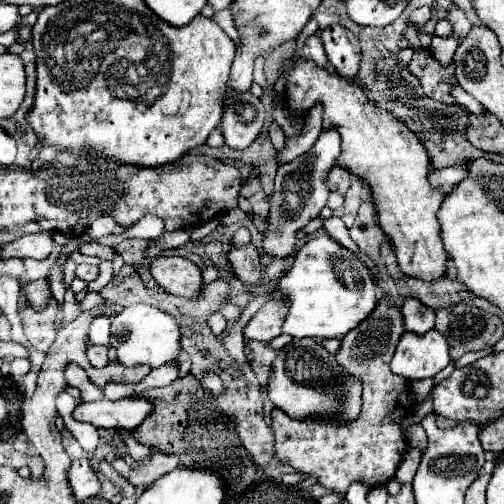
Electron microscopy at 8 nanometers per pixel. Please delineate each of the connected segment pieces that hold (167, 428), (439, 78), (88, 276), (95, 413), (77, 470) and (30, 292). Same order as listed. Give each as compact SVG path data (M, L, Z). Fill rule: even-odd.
M194 376L178 378L166 388L144 390L142 396L154 402L154 414L134 430L142 444L162 450L164 454L174 454L184 468L200 468L218 474L224 480L228 498L242 496L254 484L256 466L242 446L234 424L222 414L218 400L200 388Z
M416 50L408 68L414 76L418 76L420 84L424 86L424 94L428 94L438 102L448 102L448 104L452 102L450 86L456 84L454 64L450 64L448 68L442 68L432 54L422 54Z
M80 264L78 270L76 270L76 276L82 278L82 280L86 280L86 282L92 282L92 280L96 280L96 276L98 276L98 266Z
M120 398L82 402L72 416L78 422L88 422L96 428L126 428L134 430L152 412L152 402L146 398Z
M86 458L74 460L66 474L68 474L68 484L70 484L72 492L74 492L74 498L78 502L82 502L84 498L96 496L100 492L100 482L94 476L94 472L92 472L92 468L90 468Z
M34 280L32 284L22 286L22 292L24 292L24 298L26 298L28 306L30 306L34 312L42 314L42 312L50 306L52 292L50 292L46 280Z

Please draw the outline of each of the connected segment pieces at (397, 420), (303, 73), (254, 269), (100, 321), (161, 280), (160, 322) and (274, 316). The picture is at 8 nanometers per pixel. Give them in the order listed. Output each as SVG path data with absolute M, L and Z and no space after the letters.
M382 296L376 310L370 312L370 318L364 318L362 324L358 324L350 334L342 338L340 350L336 352L336 362L344 366L344 370L362 382L362 410L356 420L340 420L336 416L330 418L290 418L282 410L272 410L272 430L274 430L274 456L282 464L290 464L298 474L306 474L308 478L316 478L318 484L328 488L334 494L346 494L348 486L354 482L364 484L368 490L384 486L388 480L394 478L404 454L408 452L408 428L402 426L402 420L412 416L418 402L412 402L410 398L410 382L406 378L398 378L390 370L390 360L394 356L396 344L400 342L400 336L404 334L404 318L402 310L390 300L390 296Z
M304 58L290 68L286 98L286 106L296 116L304 116L316 102L324 104L324 128L336 126L342 136L342 154L336 164L368 180L374 192L378 224L394 244L400 270L422 280L440 278L446 272L446 252L436 214L446 192L428 186L426 174L430 170L430 158L418 136L390 112L376 108L366 98L362 86L338 74L328 74Z
M252 242L244 246L230 244L228 262L234 268L234 274L248 286L248 290L254 290L256 280L260 276L260 256L256 246Z
M96 318L90 326L90 342L92 344L108 344L110 342L110 318Z
M158 256L150 264L152 278L170 294L194 298L202 290L202 272L194 262L180 256Z
M134 304L124 310L120 310L112 318L112 346L118 350L118 360L126 366L138 366L138 364L150 364L152 368L176 360L180 352L180 324L158 310L156 306L148 304Z
M266 302L266 306L262 310L258 310L256 316L246 324L244 338L270 342L272 338L280 336L286 310L288 308L284 302Z

